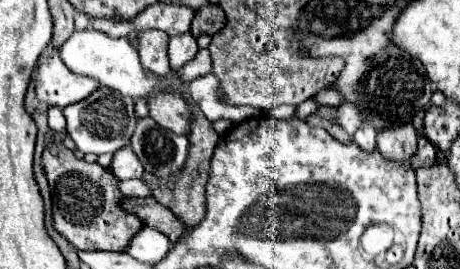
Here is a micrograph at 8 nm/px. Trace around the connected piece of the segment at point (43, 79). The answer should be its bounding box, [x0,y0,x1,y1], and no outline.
[33,55,99,109]

